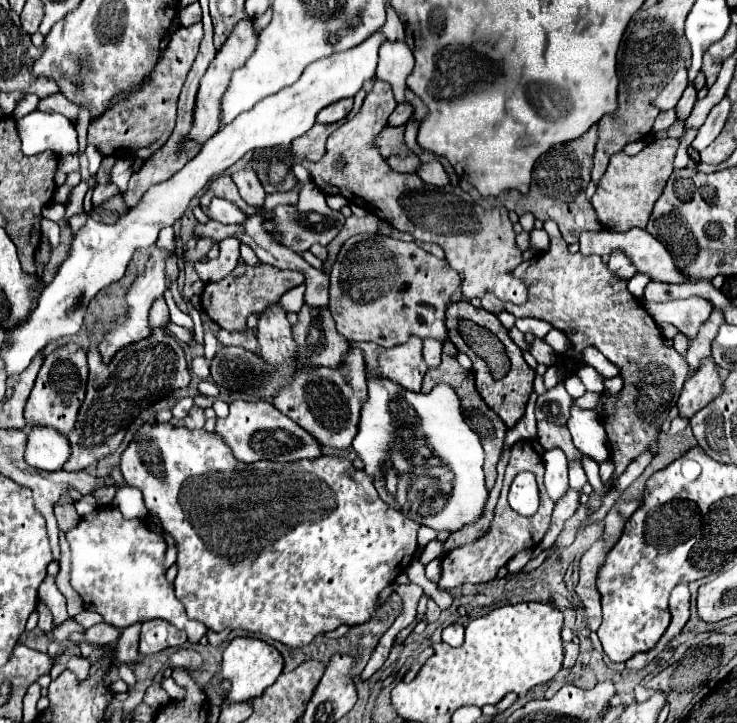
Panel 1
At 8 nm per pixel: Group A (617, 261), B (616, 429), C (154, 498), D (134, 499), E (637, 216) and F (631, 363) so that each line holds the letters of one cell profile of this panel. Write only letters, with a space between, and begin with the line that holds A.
A
B F
C
D
E

